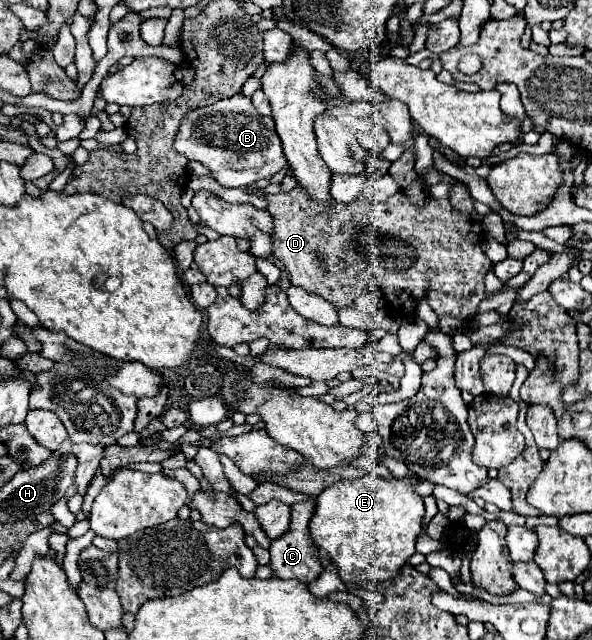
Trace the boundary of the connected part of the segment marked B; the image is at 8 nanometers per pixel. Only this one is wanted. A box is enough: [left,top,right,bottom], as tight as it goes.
[173,94,289,188]

